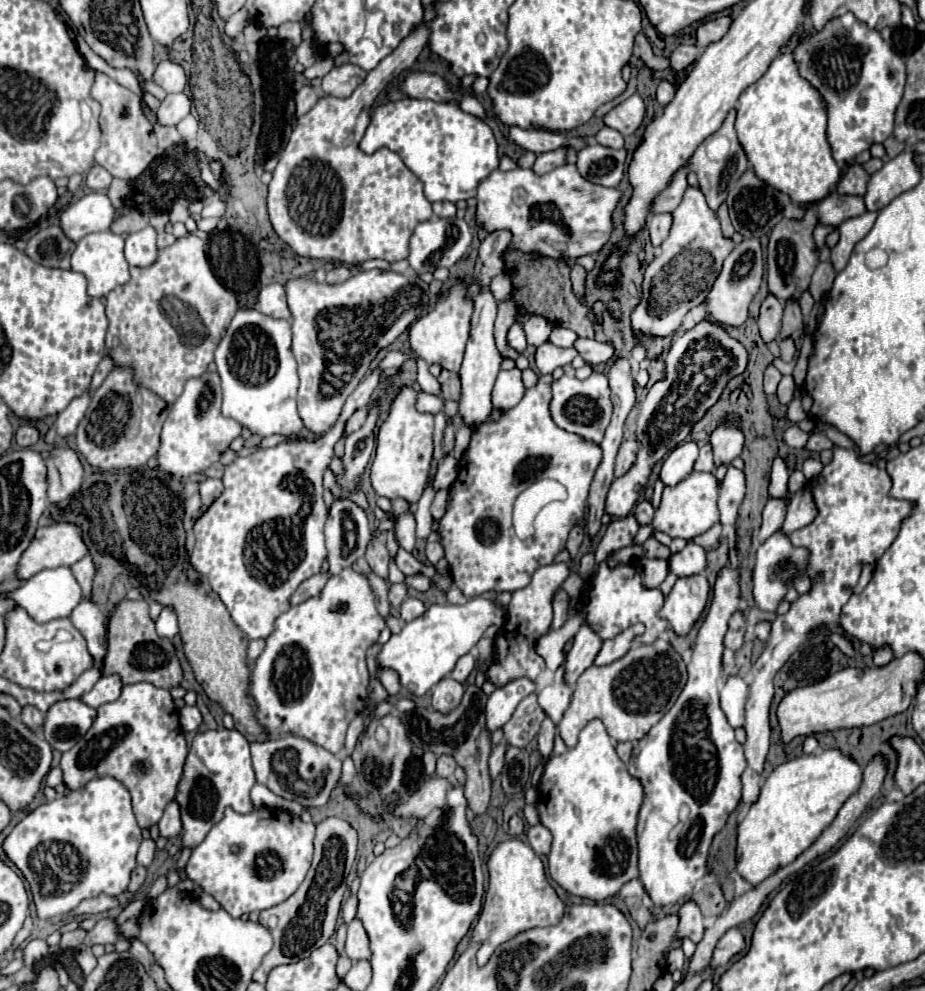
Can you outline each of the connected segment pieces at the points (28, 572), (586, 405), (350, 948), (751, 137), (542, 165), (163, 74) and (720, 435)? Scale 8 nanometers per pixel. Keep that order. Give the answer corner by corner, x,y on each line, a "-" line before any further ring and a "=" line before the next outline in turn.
57,523
57,525
49,525
49,527
39,527
33,537
33,543
29,543
29,547
25,549
25,555
21,555
21,563
17,565
17,577
21,581
27,581
29,577
33,577
35,573
39,573
43,569
53,569
53,567
61,567
61,565
69,567
85,555
87,555
87,547
81,539
77,525
=
591,373
587,379
577,379
575,375
563,375
561,379
555,379
551,383
551,419
557,423
557,427
581,435
581,439
589,439
593,443
601,443
603,433
611,421
611,397
609,397
609,381
603,373
=
353,919
347,925
347,943
345,943
345,955
353,961
361,961
361,959
369,959
371,951
369,951
369,939
367,933
363,929
363,925
=
791,53
779,55
767,73
749,85
737,103
735,129
755,175
769,187
789,195
797,205
825,199
839,181
839,167
825,139
827,109
817,93
797,71
=
557,149
557,151
549,151
549,153
543,153
543,155
537,155
537,161
535,161
535,165
533,165
535,175
549,173
549,171
553,171
555,167
563,165
563,163
565,163
565,155
567,155
565,149
=
163,59
159,61
157,65
157,71
153,75
153,81
163,87
167,93
179,93
179,91
185,91
187,85
189,85
189,79
187,79
187,73
183,69
181,63
173,61
173,59
=
725,417
727,423
723,427
717,427
711,435
711,447
715,457
715,467
729,465
743,449
743,433
735,427
735,417

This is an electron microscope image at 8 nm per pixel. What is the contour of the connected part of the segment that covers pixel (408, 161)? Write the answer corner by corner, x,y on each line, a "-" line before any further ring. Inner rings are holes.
399,99
385,105
379,105
375,113
371,115
371,123
359,143
359,147
365,153
375,153
379,147
389,147
395,151
403,163
409,167
413,175
417,175
423,181
425,197
435,201
451,201
457,203
461,199
469,199
477,195
477,187
481,179
487,179
497,167
499,167
499,155
497,155
497,143
493,137
493,131
475,115
463,113
457,103
437,103
427,99

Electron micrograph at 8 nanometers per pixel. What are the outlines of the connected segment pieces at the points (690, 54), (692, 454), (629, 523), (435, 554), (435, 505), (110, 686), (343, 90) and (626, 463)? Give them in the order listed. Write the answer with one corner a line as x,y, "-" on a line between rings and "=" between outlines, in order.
679,45
671,53
671,67
675,71
683,71
687,65
691,65
699,57
699,47
697,45
=
685,441
679,447
675,447
661,469
661,479
665,485
677,485
687,475
693,473
693,463
699,455
699,447
695,441
=
629,515
629,517
619,519
619,521
611,521
603,539
601,539
601,543
595,549
595,561
599,563
599,561
605,559
607,553
631,545
637,529
639,529
639,523
637,523
635,515
=
427,543
425,555
427,555
427,559
429,559
433,565
437,565
437,561
439,561
439,559
445,555
445,551
443,551
441,543
=
442,489
435,494
431,505
431,514
434,519
439,521
443,517
448,499
449,490
=
111,675
111,677
101,677
93,689
89,693
85,693
81,697
83,703
87,703
89,707
99,707
103,703
109,703
109,701
115,701
119,695
121,695
121,689
123,689
123,683
117,675
=
351,63
337,65
323,77
323,91
327,95
345,99
365,81
365,75
367,73
357,65
351,65
=
625,439
619,447
619,453
617,453
617,461
615,461
615,477
621,477
625,475
635,459
637,459
637,451
639,451
639,443
635,439

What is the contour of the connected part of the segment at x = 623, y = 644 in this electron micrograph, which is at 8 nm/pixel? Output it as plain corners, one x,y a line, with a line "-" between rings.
637,623
637,625
629,627
627,631
623,631
621,635
617,635
615,639
605,641
605,643
603,643
603,647
601,647
601,651
597,653
595,665
609,665
609,663
617,661
619,657
623,657
623,655
631,649
633,639
635,639
637,635
641,635
643,631
645,631
645,627
643,627
641,623

